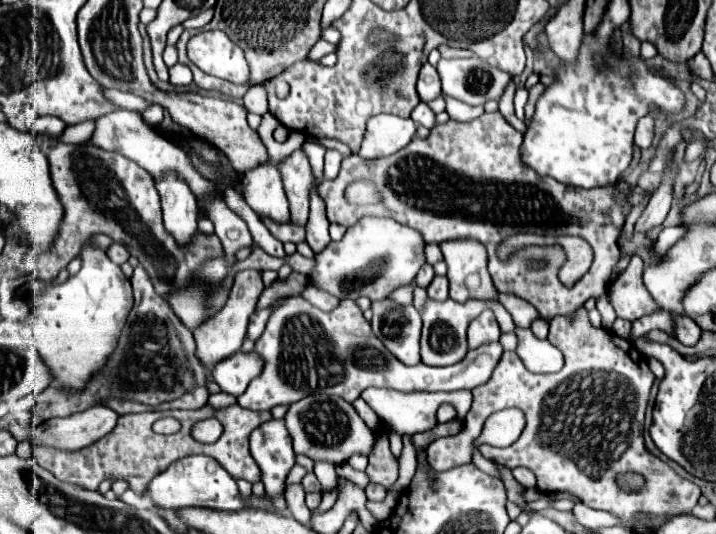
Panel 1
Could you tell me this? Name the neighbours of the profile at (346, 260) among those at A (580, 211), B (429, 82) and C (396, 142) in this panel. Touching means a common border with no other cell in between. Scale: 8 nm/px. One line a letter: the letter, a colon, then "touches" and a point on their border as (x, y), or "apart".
A: touches (392, 219)
B: apart
C: apart

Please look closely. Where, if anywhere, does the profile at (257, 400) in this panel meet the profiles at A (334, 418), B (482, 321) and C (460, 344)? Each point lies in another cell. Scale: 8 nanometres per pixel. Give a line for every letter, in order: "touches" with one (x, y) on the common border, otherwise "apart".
A: touches (323, 394)
B: touches (483, 345)
C: touches (445, 365)

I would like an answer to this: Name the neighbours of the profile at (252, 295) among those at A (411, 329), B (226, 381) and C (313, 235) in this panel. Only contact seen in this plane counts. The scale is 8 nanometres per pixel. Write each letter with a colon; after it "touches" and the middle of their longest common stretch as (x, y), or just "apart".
A: apart
B: touches (224, 358)
C: apart

